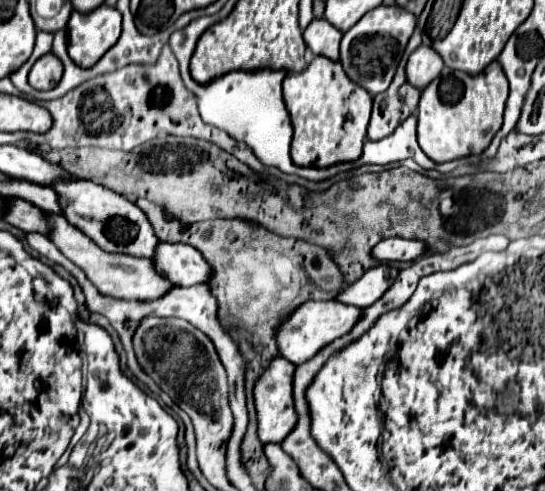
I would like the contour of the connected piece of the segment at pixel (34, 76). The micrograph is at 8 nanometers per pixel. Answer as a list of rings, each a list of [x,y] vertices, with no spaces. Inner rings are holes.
[[[48,52],[36,60],[36,64],[30,70],[28,80],[30,80],[32,88],[36,88],[36,90],[52,90],[60,82],[62,70],[64,70],[64,66],[62,66],[60,58],[56,54]]]

